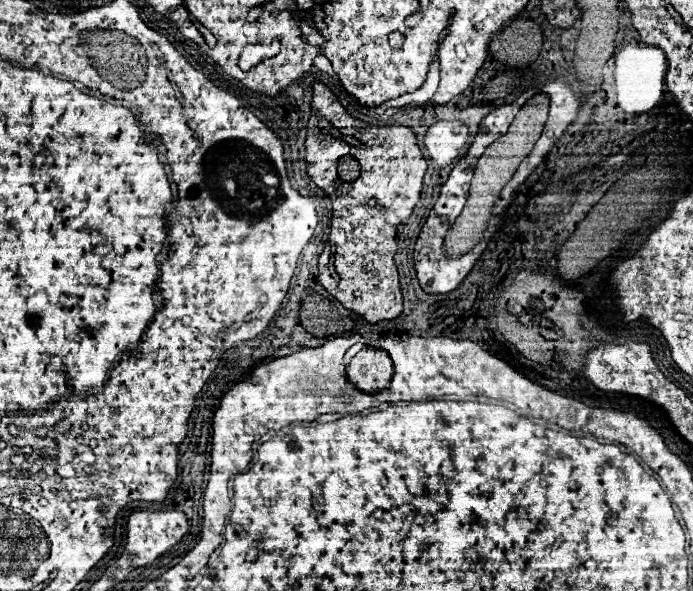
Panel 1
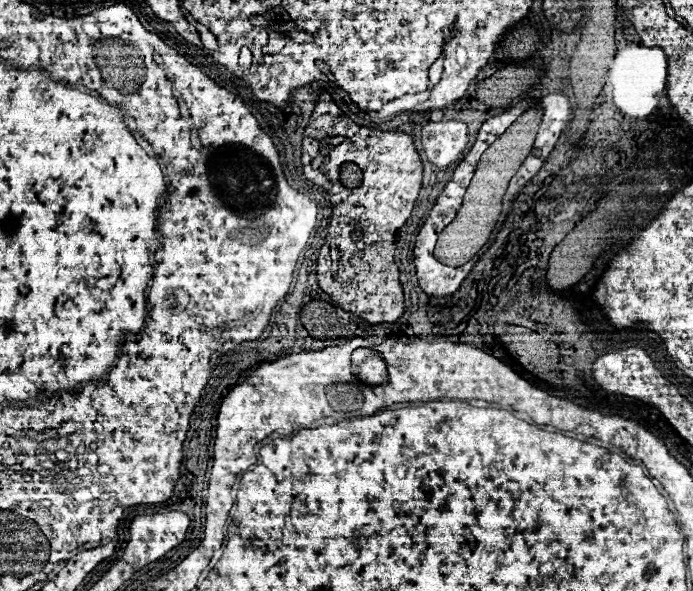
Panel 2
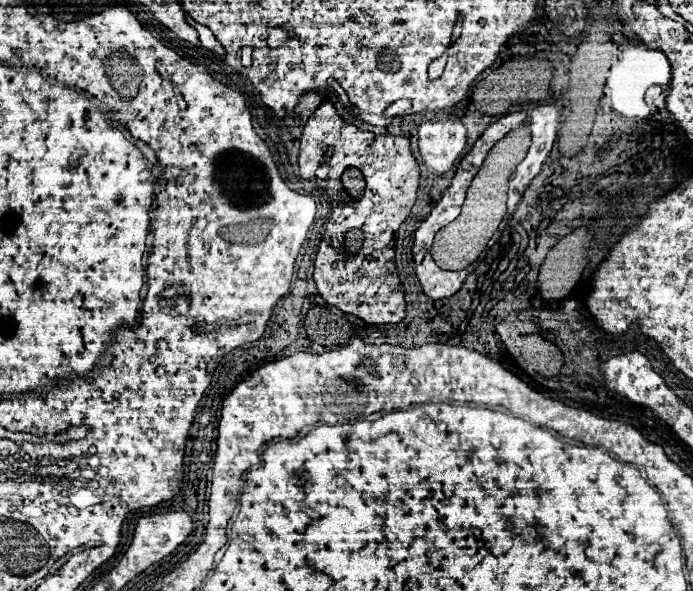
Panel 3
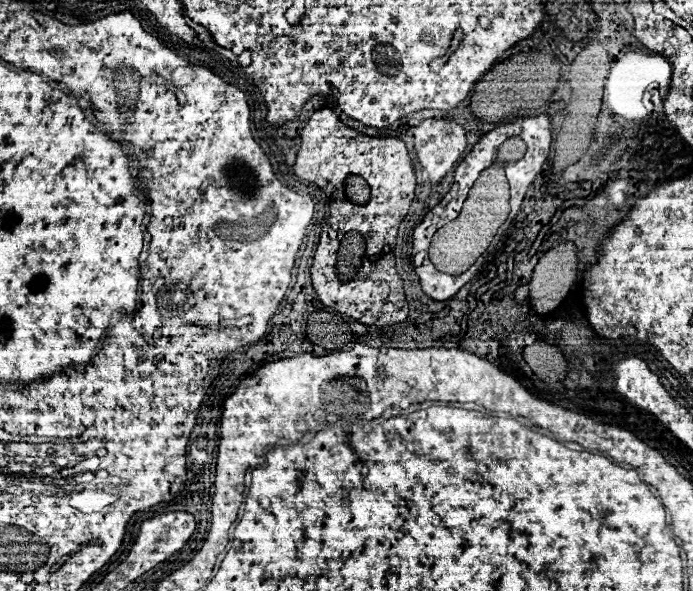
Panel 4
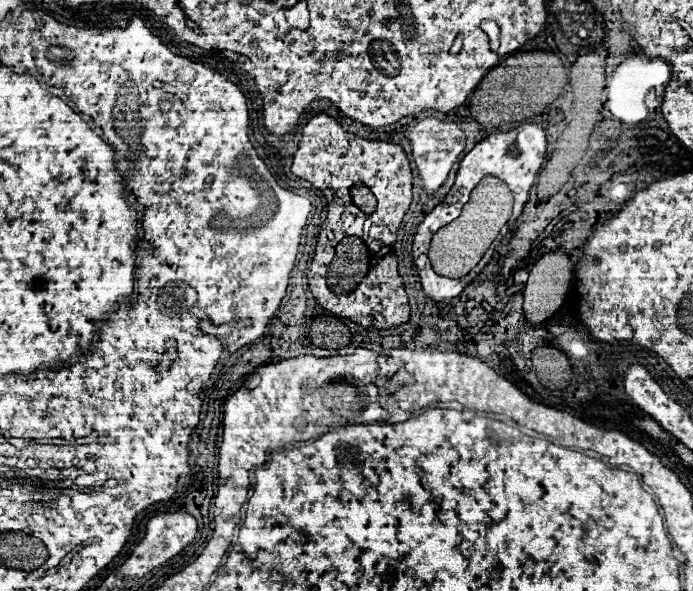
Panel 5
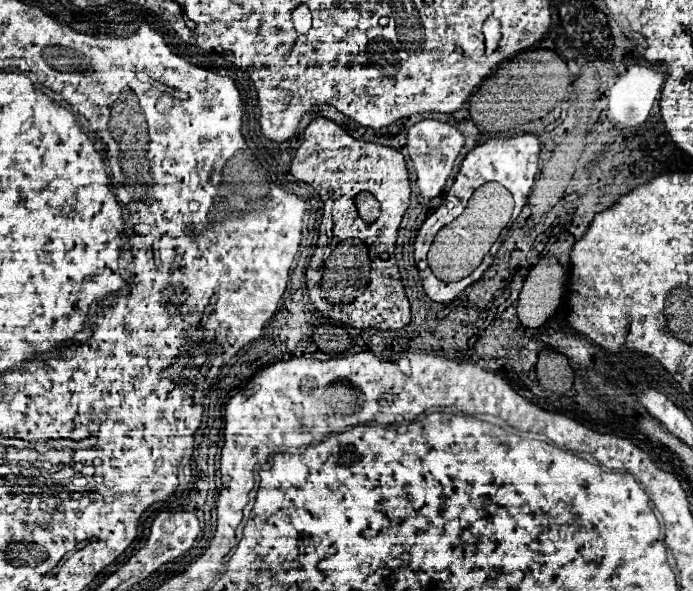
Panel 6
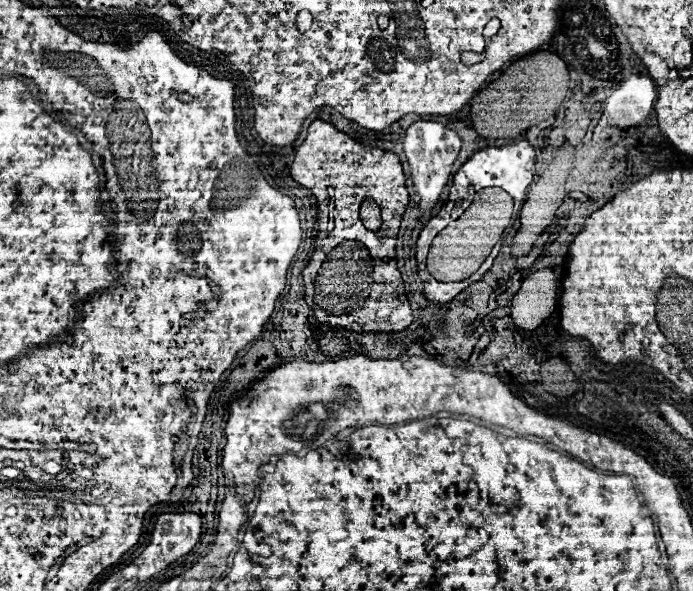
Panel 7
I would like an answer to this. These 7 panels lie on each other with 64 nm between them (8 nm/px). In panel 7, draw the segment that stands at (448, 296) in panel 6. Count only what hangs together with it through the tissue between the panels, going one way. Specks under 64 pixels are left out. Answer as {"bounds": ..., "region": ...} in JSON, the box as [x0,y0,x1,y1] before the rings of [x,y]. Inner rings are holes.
{"bounds":[420,272,480,302],"region":[[[420,272],[420,278],[422,278],[422,282],[424,282],[424,296],[426,296],[428,300],[434,300],[434,302],[450,302],[450,300],[454,300],[464,288],[468,288],[470,284],[474,284],[474,282],[480,280],[480,278],[476,278],[476,274],[474,274],[474,276],[470,276],[470,278],[462,280],[462,282],[438,282],[438,280],[434,280],[428,272]]]}

